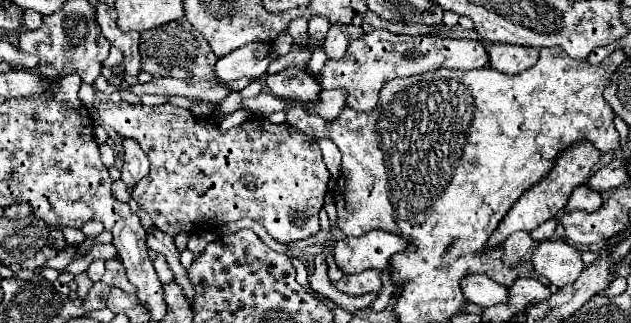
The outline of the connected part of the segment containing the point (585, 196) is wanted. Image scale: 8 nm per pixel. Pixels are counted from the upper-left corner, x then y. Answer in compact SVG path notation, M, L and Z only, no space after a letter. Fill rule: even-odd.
M578 185L572 191L564 211L590 211L590 213L594 213L600 207L602 207L602 195L598 191L588 189L586 185Z

